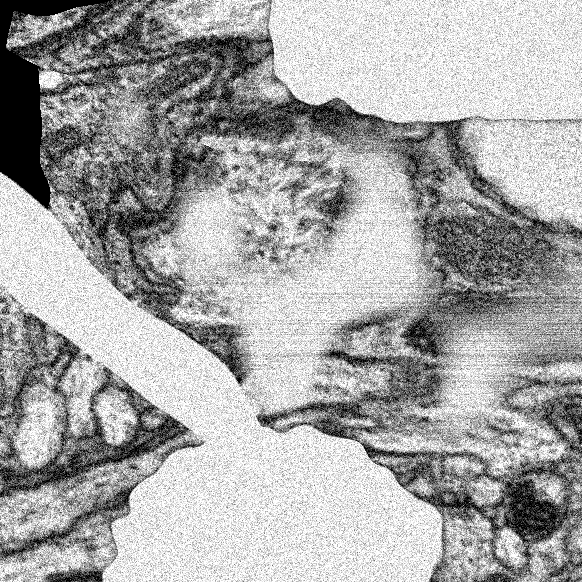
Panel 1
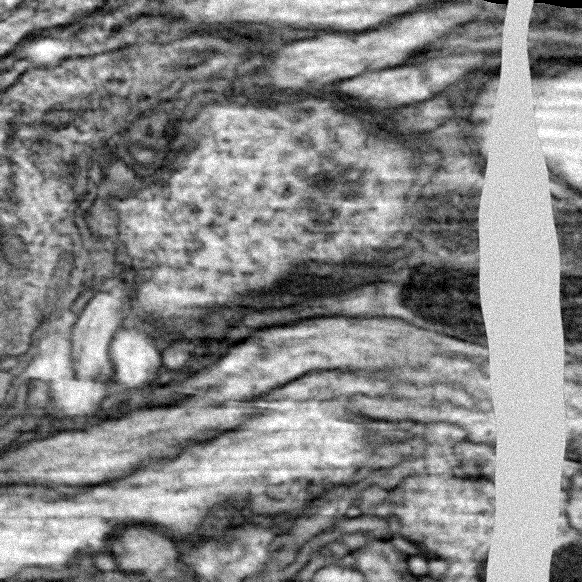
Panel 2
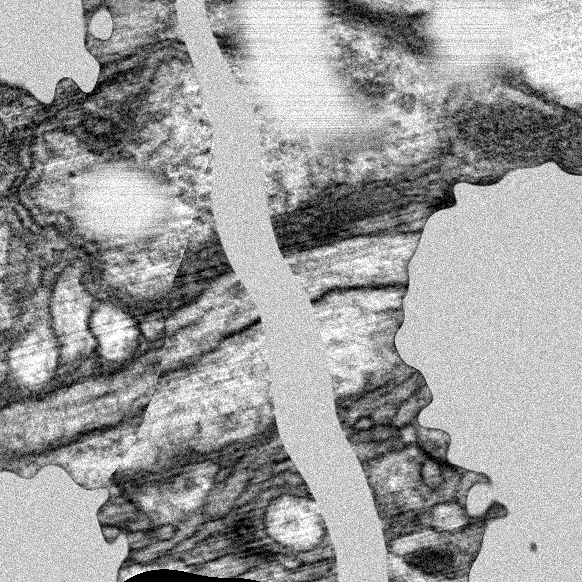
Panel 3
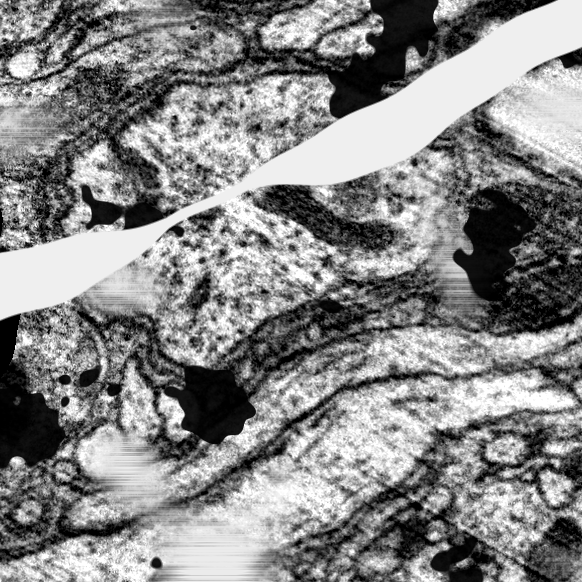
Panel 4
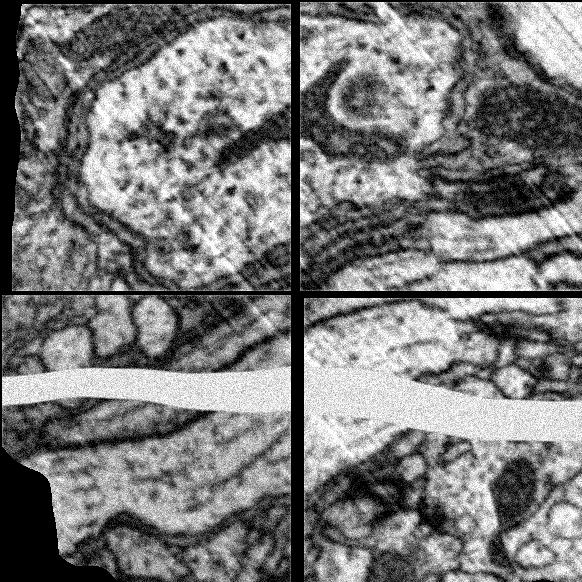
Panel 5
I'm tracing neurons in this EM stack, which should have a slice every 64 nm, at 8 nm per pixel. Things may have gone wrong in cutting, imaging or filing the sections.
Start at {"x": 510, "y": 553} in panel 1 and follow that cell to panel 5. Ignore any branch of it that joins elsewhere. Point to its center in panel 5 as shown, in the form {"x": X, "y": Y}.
{"x": 515, "y": 382}

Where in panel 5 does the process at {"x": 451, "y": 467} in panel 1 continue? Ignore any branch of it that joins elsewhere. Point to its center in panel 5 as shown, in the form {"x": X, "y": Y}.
{"x": 480, "y": 349}

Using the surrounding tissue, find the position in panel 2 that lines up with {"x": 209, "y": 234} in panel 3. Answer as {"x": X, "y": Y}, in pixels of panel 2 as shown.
{"x": 232, "y": 295}

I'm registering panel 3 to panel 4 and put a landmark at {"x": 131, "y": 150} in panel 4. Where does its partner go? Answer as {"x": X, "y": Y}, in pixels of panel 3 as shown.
{"x": 99, "y": 113}

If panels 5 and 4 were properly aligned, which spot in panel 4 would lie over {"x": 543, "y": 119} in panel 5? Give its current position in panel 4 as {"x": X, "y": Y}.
{"x": 547, "y": 214}

